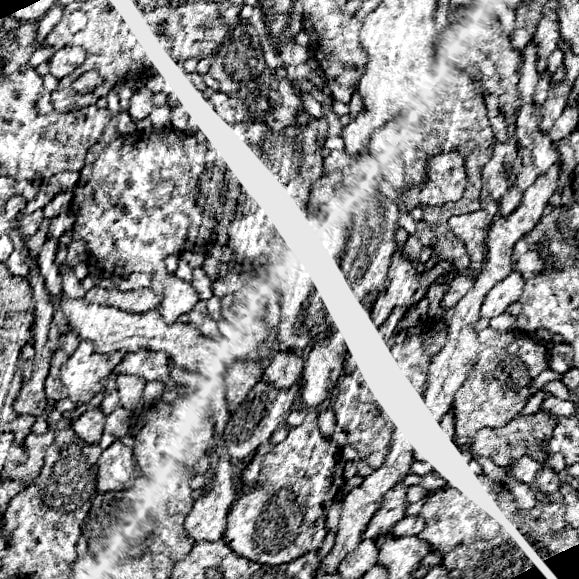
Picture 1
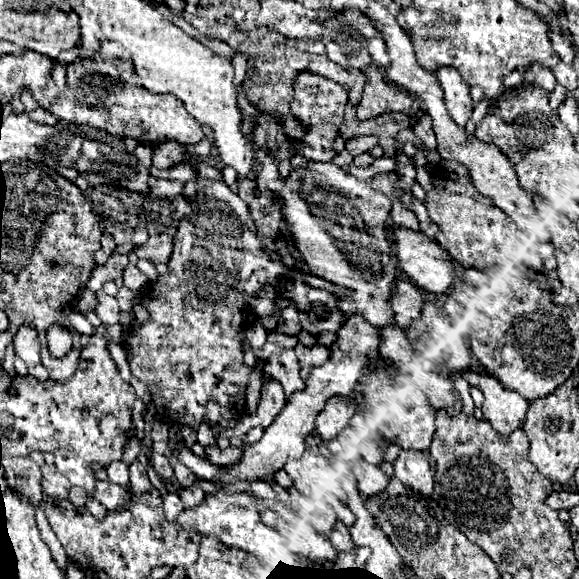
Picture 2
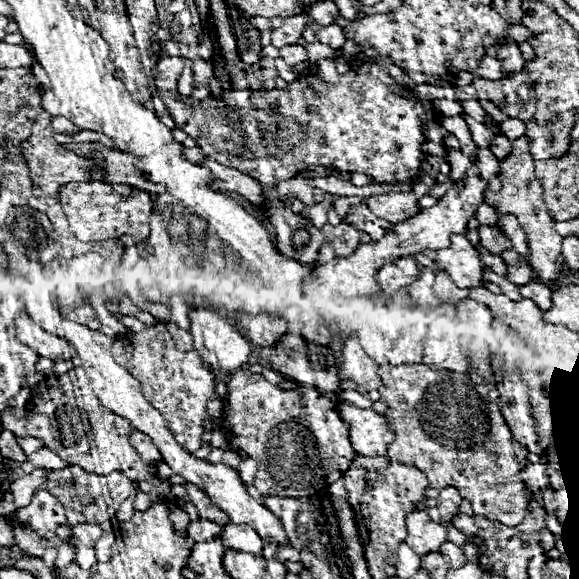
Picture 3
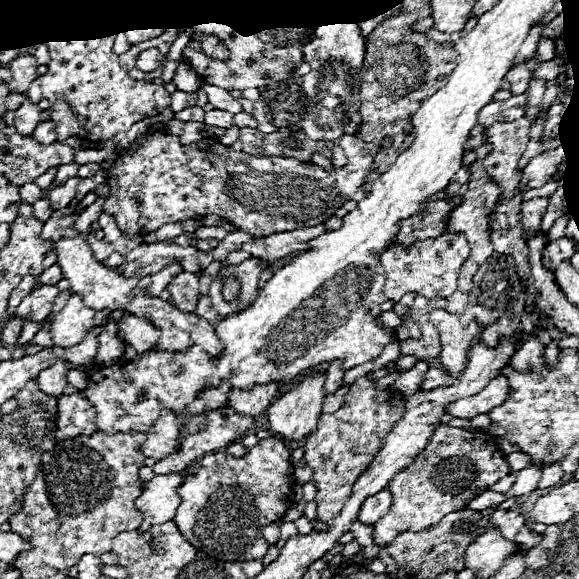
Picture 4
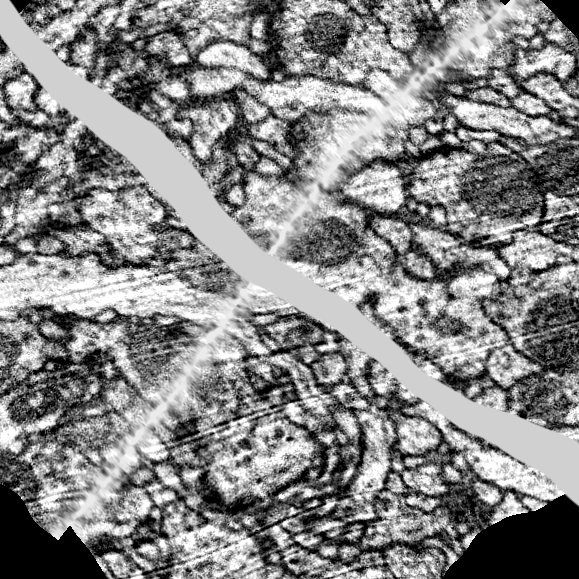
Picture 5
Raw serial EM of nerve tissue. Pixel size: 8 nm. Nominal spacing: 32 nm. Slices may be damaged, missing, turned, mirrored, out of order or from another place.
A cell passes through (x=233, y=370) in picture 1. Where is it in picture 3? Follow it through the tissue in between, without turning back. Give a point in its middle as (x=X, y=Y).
(x=310, y=327)

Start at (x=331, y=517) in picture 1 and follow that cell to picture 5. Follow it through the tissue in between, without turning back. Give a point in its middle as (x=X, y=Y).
(x=476, y=146)

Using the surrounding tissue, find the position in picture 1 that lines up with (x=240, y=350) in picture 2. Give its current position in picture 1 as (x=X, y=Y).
(x=172, y=249)

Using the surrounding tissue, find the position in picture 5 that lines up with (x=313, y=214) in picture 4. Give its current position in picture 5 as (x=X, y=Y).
(x=168, y=337)

